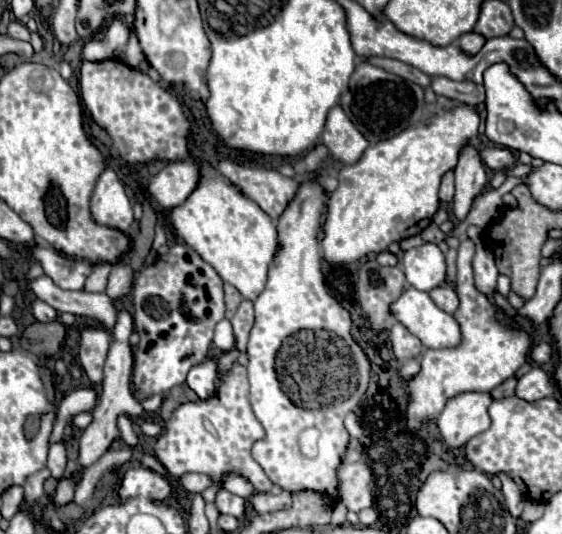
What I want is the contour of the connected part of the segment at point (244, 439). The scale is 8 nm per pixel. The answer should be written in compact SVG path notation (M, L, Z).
M235 363L229 375L217 377L217 393L213 397L195 403L183 403L175 409L173 417L165 423L163 433L155 439L153 451L175 479L195 471L205 473L215 483L219 483L227 473L241 473L253 483L255 491L271 491L273 483L261 465L251 457L251 447L257 439L263 439L263 433L265 429L253 415L249 403L247 371Z

